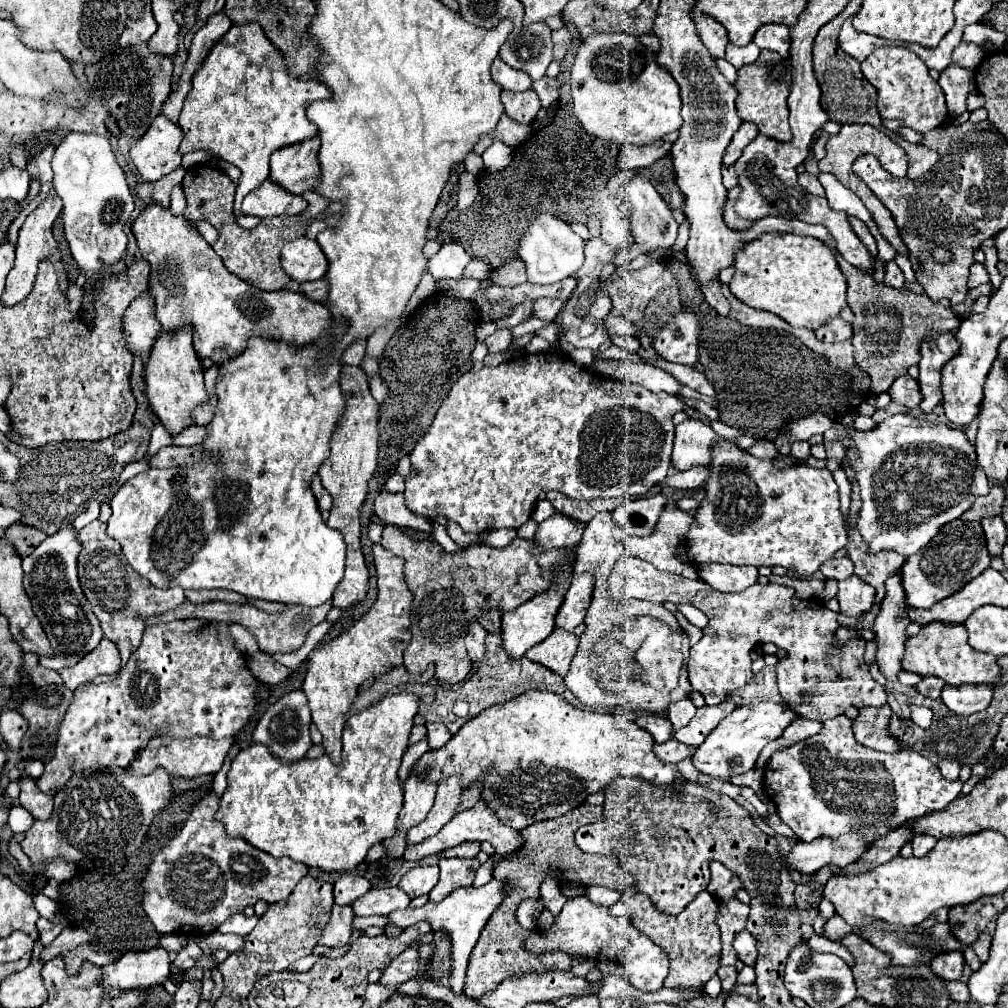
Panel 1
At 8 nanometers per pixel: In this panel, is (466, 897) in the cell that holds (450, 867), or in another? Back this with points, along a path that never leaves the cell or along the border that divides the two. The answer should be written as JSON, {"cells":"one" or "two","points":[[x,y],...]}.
{"cells":"two","points":[[430,901],[443,901],[447,896],[449,896],[449,894],[452,894],[457,888],[473,885]]}

